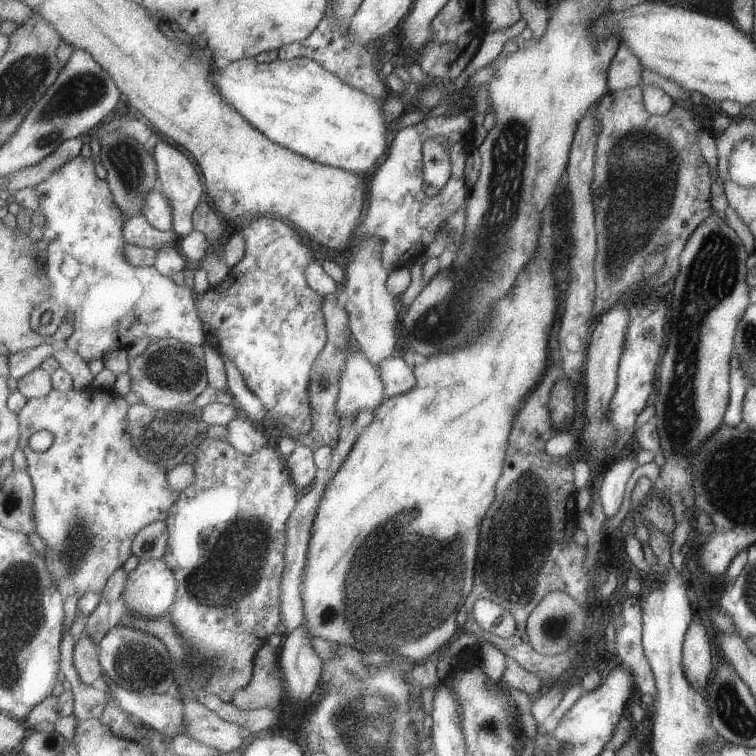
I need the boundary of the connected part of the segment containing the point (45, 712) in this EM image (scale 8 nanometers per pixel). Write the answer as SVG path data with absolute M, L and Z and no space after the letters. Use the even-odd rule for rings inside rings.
M73 690L66 691L59 697L52 695L34 708L28 718L29 724L32 727L40 724L40 722L56 724L56 722L60 722L62 718L66 718L66 716L70 716L70 714L75 714L75 702L76 699Z

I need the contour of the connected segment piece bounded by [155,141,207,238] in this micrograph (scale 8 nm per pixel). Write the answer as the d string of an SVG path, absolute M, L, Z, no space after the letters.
M162 142L155 150L155 157L159 164L159 178L162 190L168 196L175 214L175 231L180 237L187 237L196 231L195 212L201 205L202 198L206 194L207 182L205 177L202 178L200 170L196 168L196 164L190 160L190 156L186 152L182 152L178 146L170 144L170 142Z

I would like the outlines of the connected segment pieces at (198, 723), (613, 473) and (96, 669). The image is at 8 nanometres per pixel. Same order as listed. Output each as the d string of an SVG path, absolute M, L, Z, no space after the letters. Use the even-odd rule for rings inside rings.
M188 699L185 705L187 734L196 741L229 755L234 755L242 744L250 742L249 732L241 724L222 718L203 702Z
M632 453L626 459L616 458L607 465L599 492L606 518L614 516L620 510L620 505L624 500L626 482L639 466L636 455L636 453Z
M88 634L78 642L75 650L75 663L82 680L91 687L107 690L105 668L101 663L101 650Z

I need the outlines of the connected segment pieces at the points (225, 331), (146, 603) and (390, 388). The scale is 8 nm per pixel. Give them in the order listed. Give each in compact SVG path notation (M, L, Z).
M272 215L255 216L255 218L245 226L239 228L237 231L244 235L247 241L247 252L245 259L233 268L230 276L226 282L218 285L217 287L211 286L208 291L203 295L200 295L197 305L201 312L203 321L205 322L205 329L208 342L212 346L218 348L224 355L230 355L239 364L239 369L245 376L247 385L260 397L260 400L266 405L266 408L272 413L273 419L277 423L278 427L285 429L291 437L296 435L307 435L314 430L314 407L312 397L310 396L310 385L313 383L313 368L317 360L320 359L321 354L324 352L327 344L329 343L329 325L327 324L327 318L325 315L324 304L325 298L320 293L317 293L311 286L307 277L307 270L316 259L314 251L317 250L315 244L306 246L304 242L304 234L296 228L292 223L287 220L273 217Z
M150 559L149 561L143 562L135 571L131 572L131 577L127 586L127 593L125 594L126 606L128 606L128 612L132 613L136 618L138 615L141 617L148 617L149 619L158 618L159 616L165 615L171 608L177 603L179 595L179 582L174 569L168 564L168 561L164 559Z
M402 356L389 358L381 368L385 380L386 392L389 397L405 395L418 386L415 368L412 368Z

